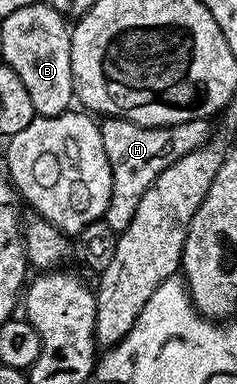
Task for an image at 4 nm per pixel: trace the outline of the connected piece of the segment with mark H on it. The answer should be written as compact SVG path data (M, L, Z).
M105 116L99 126L102 144L106 147L106 159L110 159L112 194L102 220L117 234L130 227L130 219L134 219L134 211L138 211L138 199L146 195L146 187L150 187L150 183L154 183L154 179L158 179L166 167L182 159L182 155L194 151L200 145L209 144L208 125L205 119L194 119L177 125L146 127L121 117Z

